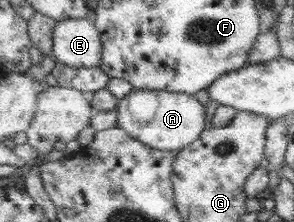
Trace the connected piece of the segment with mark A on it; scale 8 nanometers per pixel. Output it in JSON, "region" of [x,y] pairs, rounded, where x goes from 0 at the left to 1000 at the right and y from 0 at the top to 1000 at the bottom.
{"region":[[[456,401],[429,441],[408,450],[405,482],[395,495],[405,505],[401,572],[531,676],[609,685],[673,640],[704,586],[704,486],[663,432],[622,414],[520,405],[500,423],[486,401]]]}

